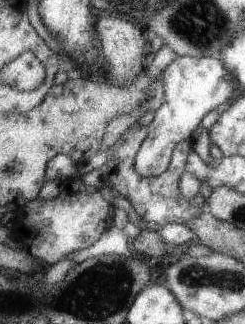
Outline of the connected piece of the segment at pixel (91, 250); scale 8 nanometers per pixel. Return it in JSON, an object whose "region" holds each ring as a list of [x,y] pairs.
{"region":[[[111,226],[111,229],[104,231],[97,241],[94,241],[88,248],[77,250],[65,255],[75,264],[84,259],[100,256],[101,254],[119,254],[121,257],[130,256],[126,248],[126,234],[124,231]]]}

